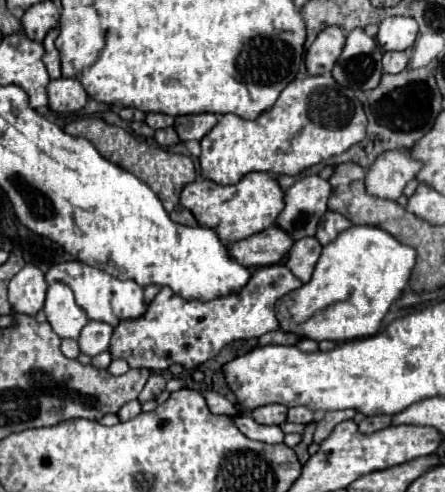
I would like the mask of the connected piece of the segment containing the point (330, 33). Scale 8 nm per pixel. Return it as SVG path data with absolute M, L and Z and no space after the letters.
M339 27L323 29L315 43L307 49L305 67L309 75L327 75L331 73L335 61L339 59L345 45L345 33Z

